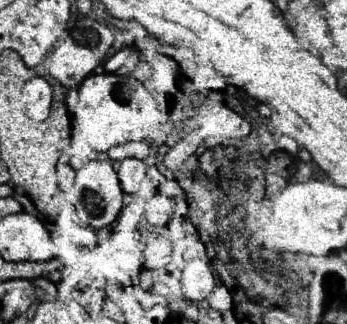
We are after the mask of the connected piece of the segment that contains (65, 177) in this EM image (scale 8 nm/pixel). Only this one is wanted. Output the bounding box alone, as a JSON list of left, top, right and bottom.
[57,164,75,190]

